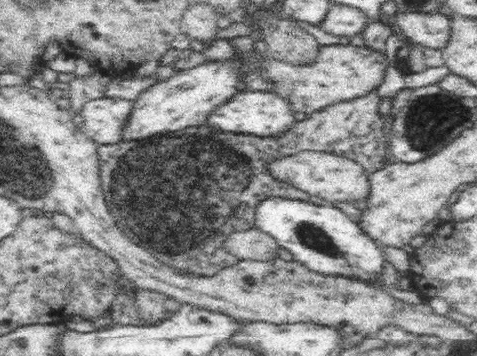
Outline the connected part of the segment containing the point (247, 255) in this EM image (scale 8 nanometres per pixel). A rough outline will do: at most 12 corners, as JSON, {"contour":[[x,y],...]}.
{"contour":[[233,229],[220,247],[239,261],[269,261],[280,247],[261,230]]}

